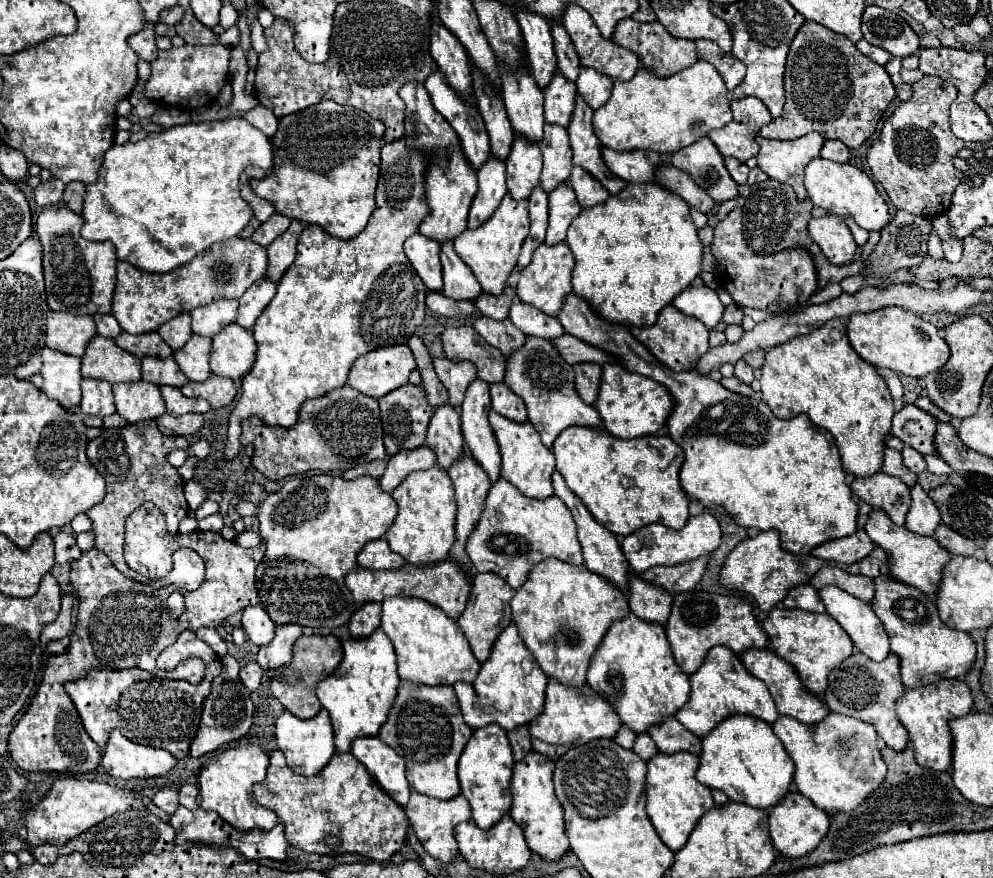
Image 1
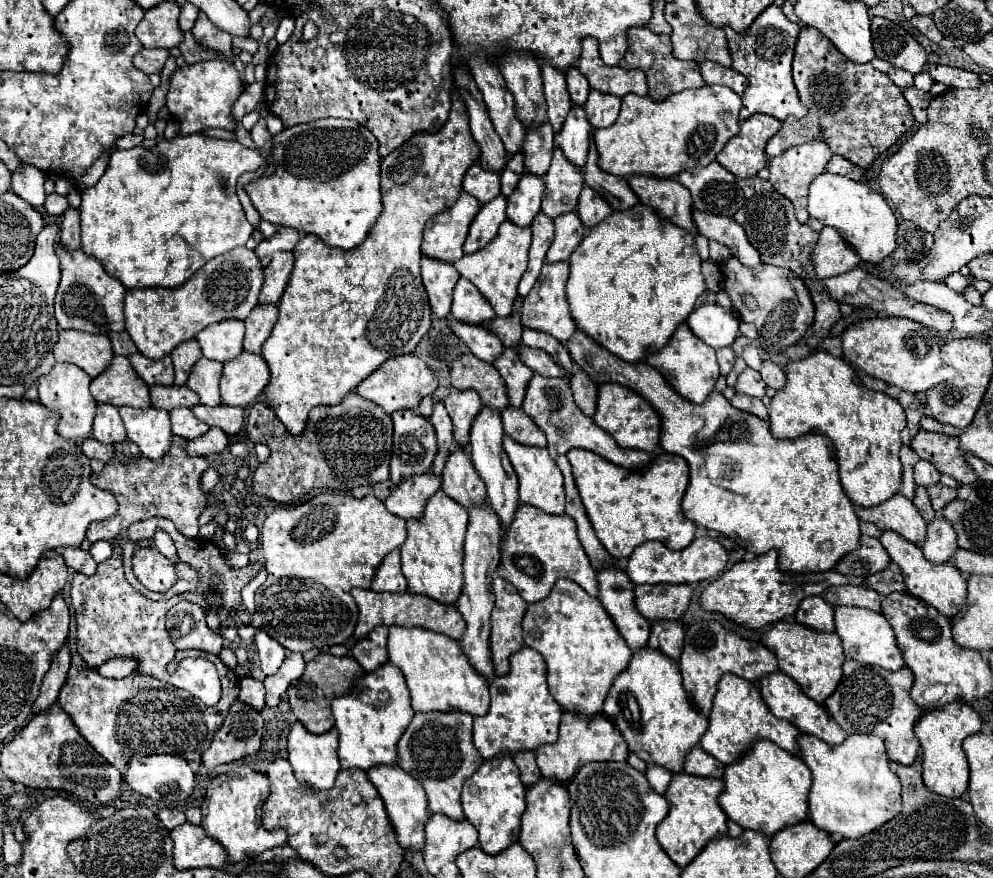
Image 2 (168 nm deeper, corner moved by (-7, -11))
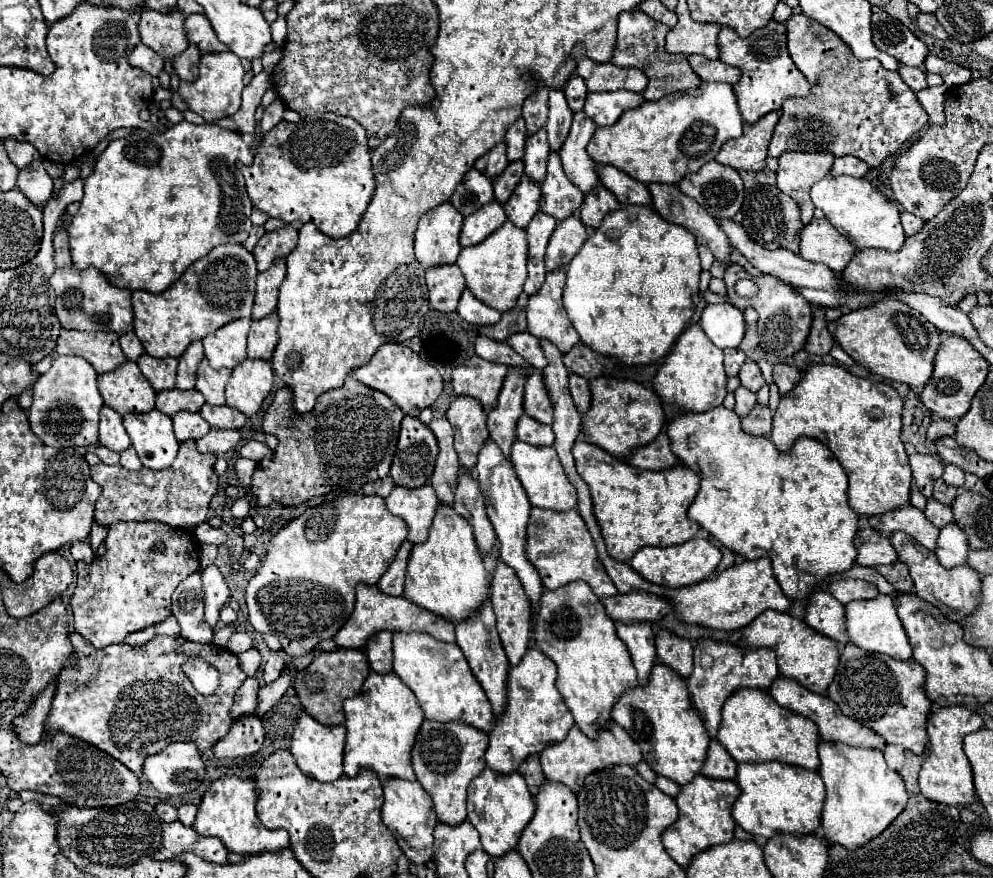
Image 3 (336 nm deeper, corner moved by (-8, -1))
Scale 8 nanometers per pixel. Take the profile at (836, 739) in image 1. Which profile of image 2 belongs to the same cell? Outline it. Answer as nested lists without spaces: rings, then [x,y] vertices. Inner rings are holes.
[[[802,734],[798,744],[802,762],[814,776],[810,788],[810,822],[816,828],[856,840],[880,828],[902,810],[900,780],[888,768],[884,742],[878,736],[852,734],[844,744],[830,746],[816,736]]]

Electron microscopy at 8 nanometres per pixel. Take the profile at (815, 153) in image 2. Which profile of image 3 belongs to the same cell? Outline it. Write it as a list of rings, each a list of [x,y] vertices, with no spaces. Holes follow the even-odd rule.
[[[783,152],[779,156],[777,188],[799,204],[803,224],[811,222],[815,210],[809,190],[829,172],[833,160],[829,152]]]

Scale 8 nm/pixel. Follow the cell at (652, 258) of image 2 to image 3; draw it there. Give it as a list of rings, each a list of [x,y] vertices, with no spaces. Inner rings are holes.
[[[627,204],[609,212],[569,262],[563,304],[581,342],[595,352],[613,356],[625,366],[661,362],[693,316],[693,298],[699,294],[699,274],[697,242],[687,228],[663,220],[651,206]]]

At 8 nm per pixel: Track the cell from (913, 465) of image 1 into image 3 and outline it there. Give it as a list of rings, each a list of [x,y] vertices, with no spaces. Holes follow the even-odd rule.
[[[911,454],[909,466],[913,470],[913,478],[917,488],[929,498],[935,480],[943,474],[943,462],[933,454]]]

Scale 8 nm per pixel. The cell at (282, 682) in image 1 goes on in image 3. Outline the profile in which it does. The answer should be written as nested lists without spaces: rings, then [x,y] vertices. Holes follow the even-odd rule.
[[[337,648],[333,652],[319,652],[305,670],[299,670],[295,674],[293,688],[295,688],[297,698],[301,700],[303,708],[317,722],[327,724],[327,726],[337,726],[337,724],[345,722],[343,706],[341,706],[343,698],[357,696],[369,672],[371,672],[371,668],[367,666],[367,656],[363,654],[363,650]]]

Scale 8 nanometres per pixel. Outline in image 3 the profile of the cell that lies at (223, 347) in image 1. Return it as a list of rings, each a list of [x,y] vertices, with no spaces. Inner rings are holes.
[[[245,358],[231,370],[227,382],[227,406],[241,410],[245,416],[257,414],[273,386],[273,368],[265,360]]]

